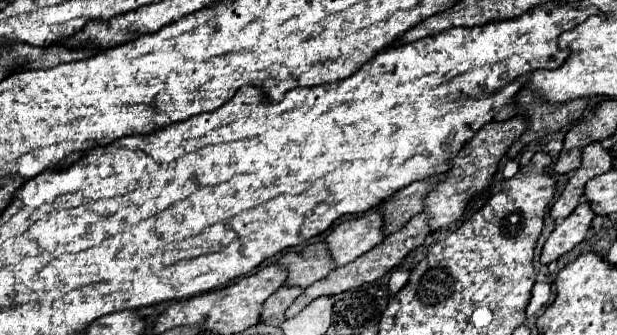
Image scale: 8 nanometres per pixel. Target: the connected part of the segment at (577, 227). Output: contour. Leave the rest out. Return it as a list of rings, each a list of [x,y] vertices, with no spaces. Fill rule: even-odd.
[[[581,202],[563,222],[559,222],[555,226],[555,230],[551,232],[551,236],[547,238],[543,252],[541,252],[541,262],[549,264],[553,260],[557,260],[559,256],[563,256],[565,252],[573,250],[587,234],[591,220],[593,220],[593,210],[589,202]]]

